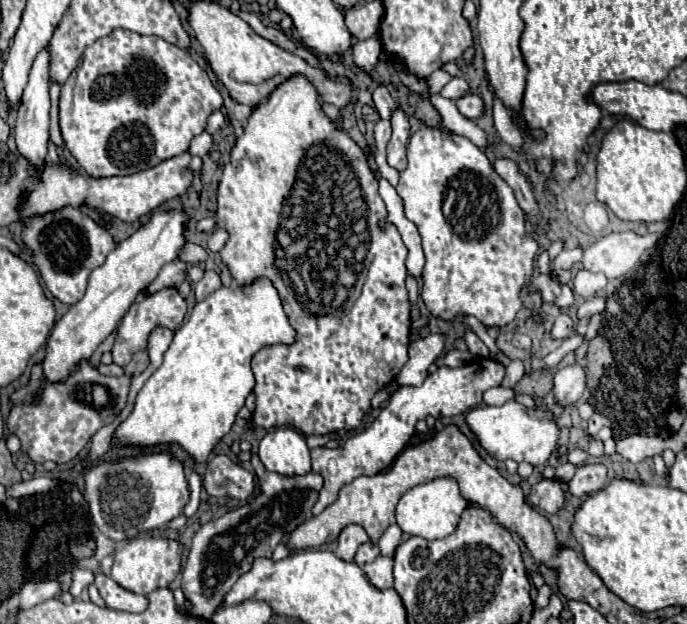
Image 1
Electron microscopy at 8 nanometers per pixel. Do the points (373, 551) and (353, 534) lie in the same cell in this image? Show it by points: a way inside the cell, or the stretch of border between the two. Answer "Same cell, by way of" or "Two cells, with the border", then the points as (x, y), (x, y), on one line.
Two cells, with the border (353, 561), (353, 558), (355, 557), (355, 552), (357, 552), (359, 546), (361, 544), (364, 544), (365, 542), (370, 541)

